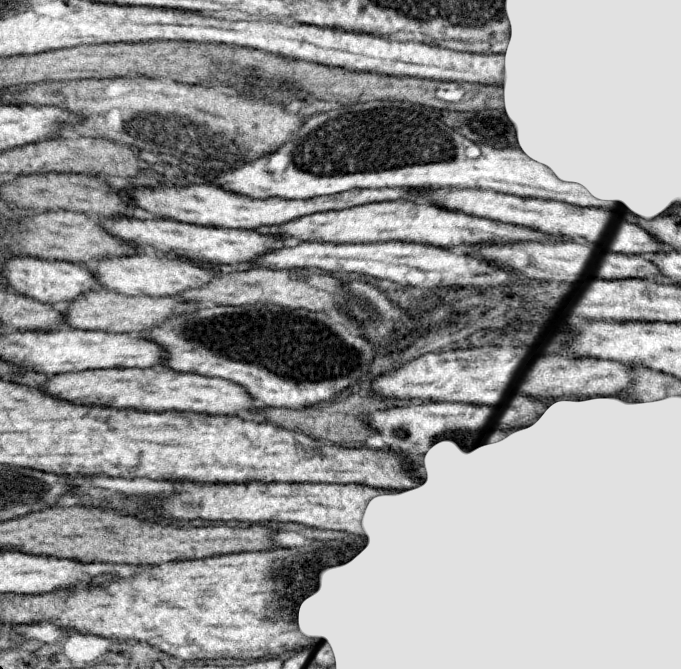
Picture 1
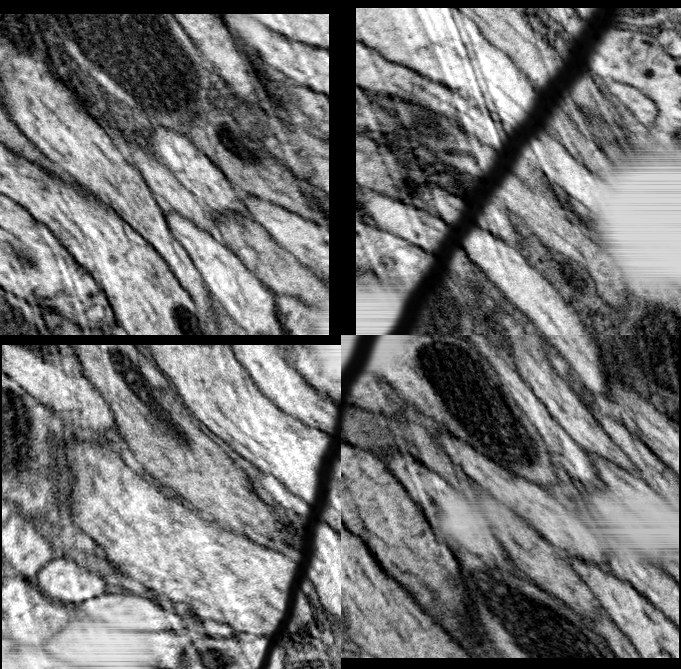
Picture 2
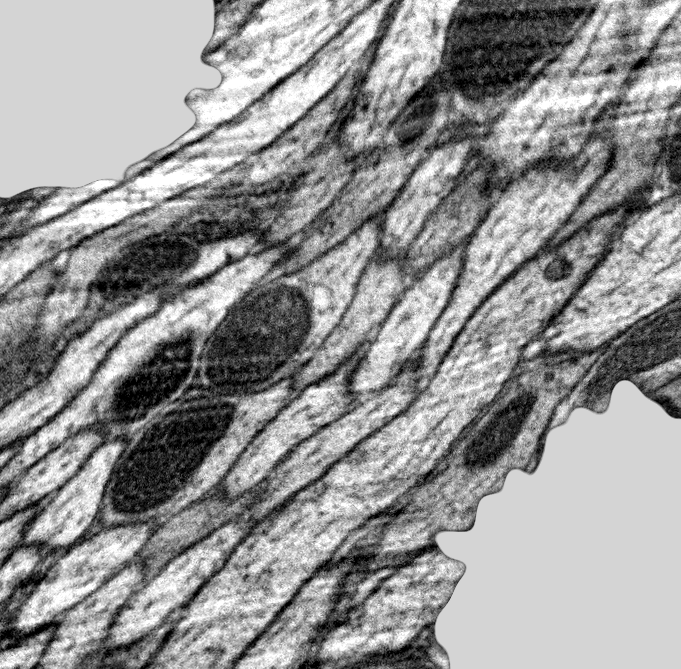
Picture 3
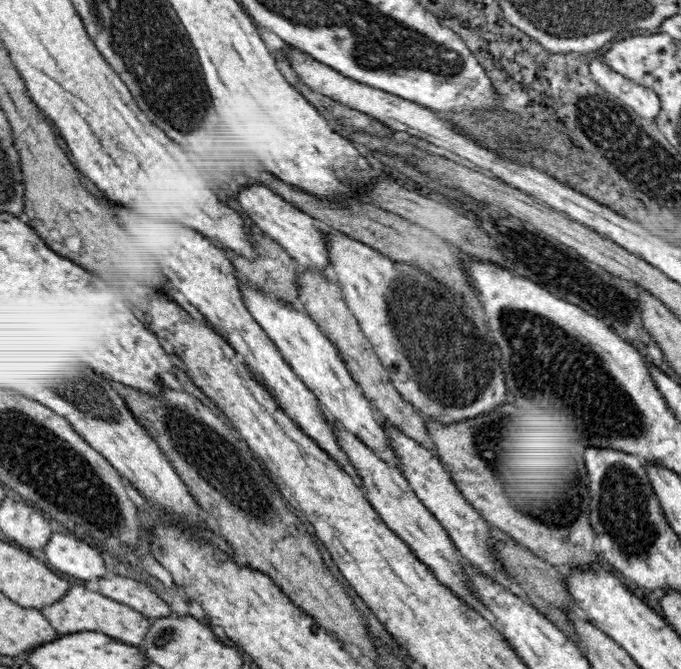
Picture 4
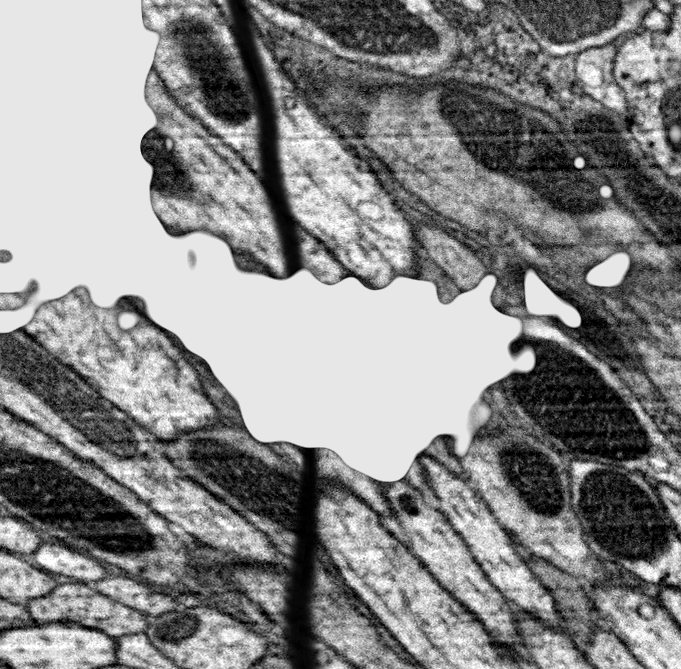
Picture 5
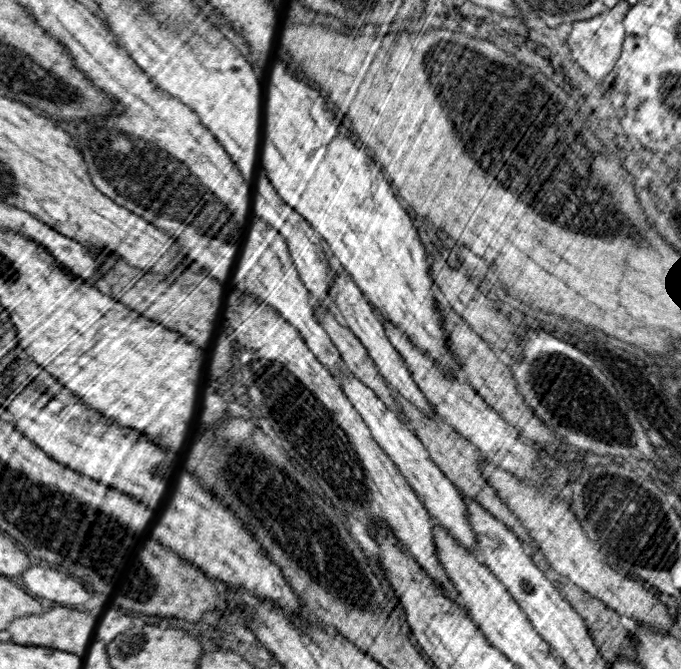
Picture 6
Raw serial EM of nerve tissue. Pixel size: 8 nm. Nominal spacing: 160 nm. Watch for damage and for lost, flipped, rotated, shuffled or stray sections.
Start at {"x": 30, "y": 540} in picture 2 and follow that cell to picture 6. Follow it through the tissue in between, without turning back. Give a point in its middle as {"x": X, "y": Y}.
{"x": 6, "y": 558}

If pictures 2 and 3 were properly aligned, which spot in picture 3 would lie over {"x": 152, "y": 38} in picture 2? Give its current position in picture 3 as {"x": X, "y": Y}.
{"x": 496, "y": 5}

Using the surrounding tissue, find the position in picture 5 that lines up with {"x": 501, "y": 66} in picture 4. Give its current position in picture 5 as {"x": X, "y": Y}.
{"x": 494, "y": 55}

